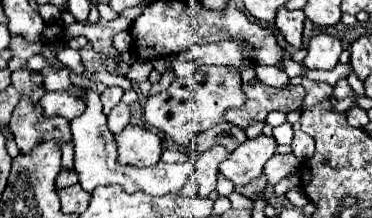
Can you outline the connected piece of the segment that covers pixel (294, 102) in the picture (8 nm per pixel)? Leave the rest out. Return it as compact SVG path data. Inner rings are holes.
M256 79L252 87L244 83L244 93L248 95L248 101L242 107L228 109L228 113L224 113L226 121L240 125L242 129L256 121L264 121L270 111L298 111L302 107L306 89L302 85L288 85L286 89L276 89L262 85L260 79Z

